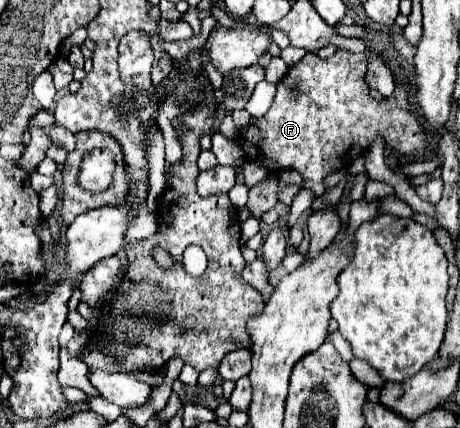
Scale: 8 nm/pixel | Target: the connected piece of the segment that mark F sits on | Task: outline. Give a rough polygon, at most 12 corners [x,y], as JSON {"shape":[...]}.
{"shape":[[306,53],[272,107],[240,129],[244,157],[294,169],[324,195],[382,137],[412,159],[428,149],[408,101],[364,81],[366,53]]}

